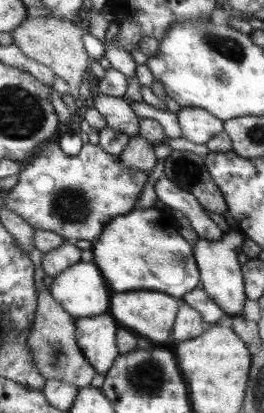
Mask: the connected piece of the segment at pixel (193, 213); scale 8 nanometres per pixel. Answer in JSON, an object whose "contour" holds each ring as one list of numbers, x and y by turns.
{"contour":[[163,175,155,183,154,190,157,200,171,208,176,215,187,219,199,238,206,241,222,239,223,231,211,221,202,205,199,205,191,193,181,191]]}

